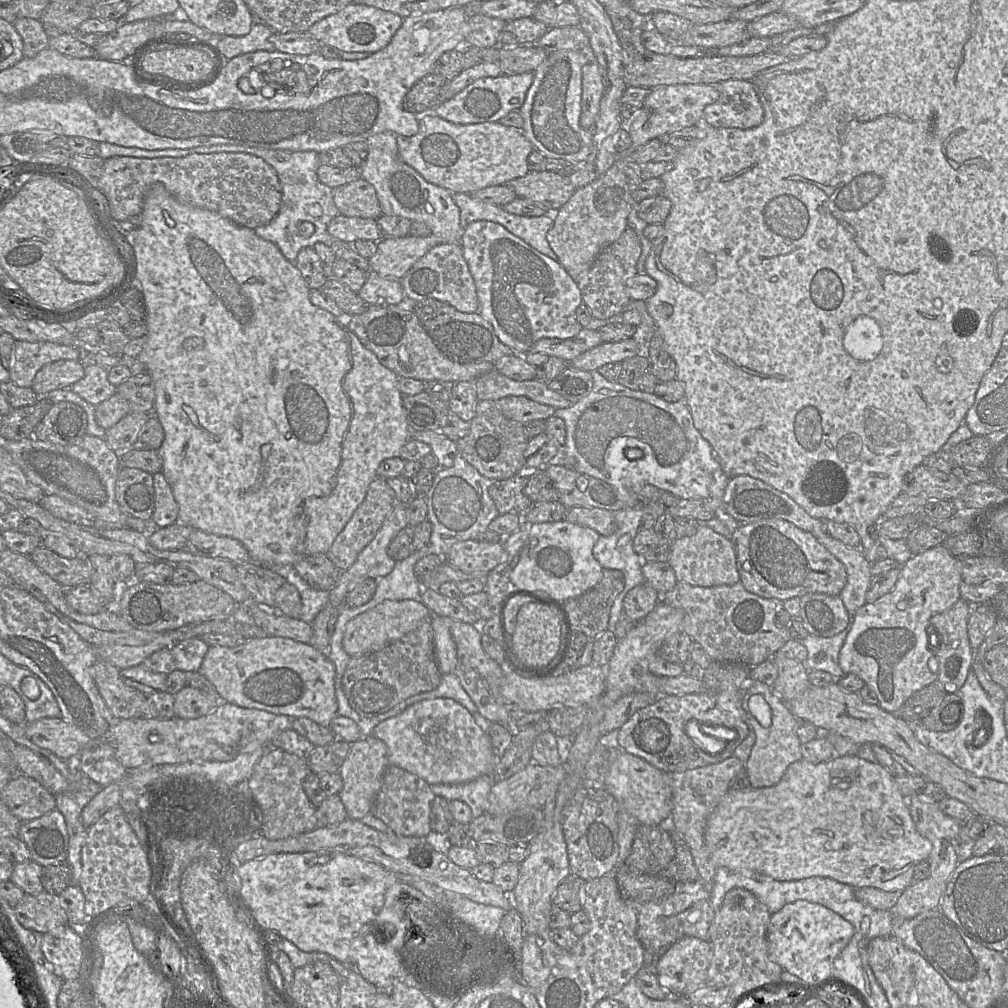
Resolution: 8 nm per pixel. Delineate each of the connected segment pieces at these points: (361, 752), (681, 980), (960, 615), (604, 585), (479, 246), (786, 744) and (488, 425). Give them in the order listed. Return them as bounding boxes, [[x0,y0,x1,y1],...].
[[339,736,389,820],[656,937,712,997],[930,598,972,693],[565,568,625,639],[461,220,583,354],[742,680,802,787],[457,400,530,480]]

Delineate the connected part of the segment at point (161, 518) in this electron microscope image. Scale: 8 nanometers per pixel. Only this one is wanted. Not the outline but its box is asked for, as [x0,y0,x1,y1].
[150,472,178,527]

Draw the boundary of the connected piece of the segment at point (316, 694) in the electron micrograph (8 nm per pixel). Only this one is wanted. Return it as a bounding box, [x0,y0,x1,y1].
[198,635,337,727]

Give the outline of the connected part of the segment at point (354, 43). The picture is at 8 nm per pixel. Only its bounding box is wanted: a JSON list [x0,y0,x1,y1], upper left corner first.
[307,3,403,53]

